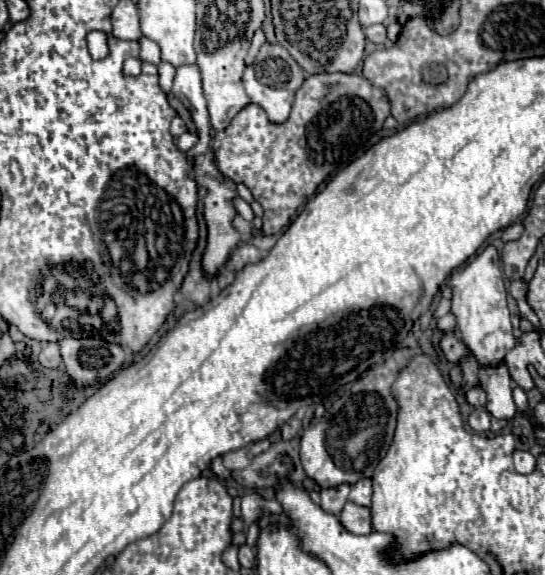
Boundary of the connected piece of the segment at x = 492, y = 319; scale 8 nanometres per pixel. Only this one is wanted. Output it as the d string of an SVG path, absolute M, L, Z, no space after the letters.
M487 246L473 262L455 270L451 276L453 306L451 312L457 318L457 328L465 346L477 358L479 366L497 366L505 360L505 354L515 346L511 316L507 308L507 292L501 276L499 254L493 246Z

